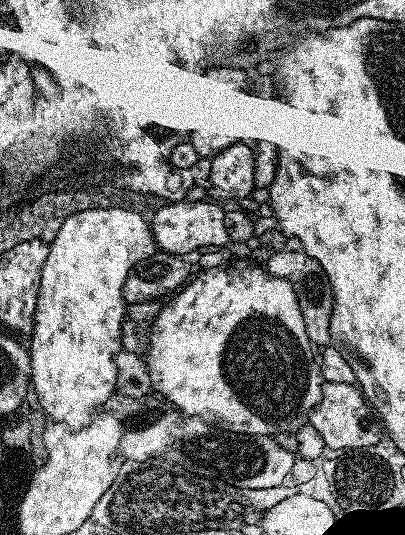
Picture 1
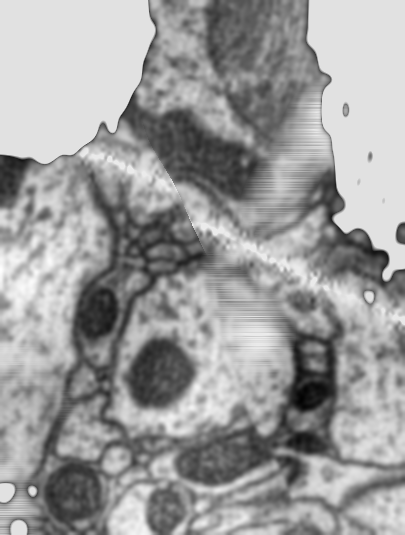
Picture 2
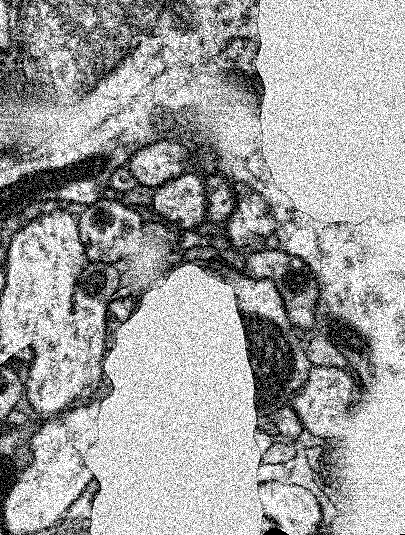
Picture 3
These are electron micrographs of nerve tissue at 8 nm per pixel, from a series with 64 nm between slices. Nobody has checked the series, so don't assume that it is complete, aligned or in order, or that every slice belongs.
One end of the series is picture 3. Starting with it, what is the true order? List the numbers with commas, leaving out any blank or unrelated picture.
3, 1, 2

